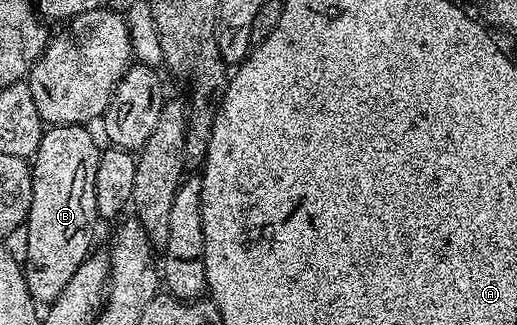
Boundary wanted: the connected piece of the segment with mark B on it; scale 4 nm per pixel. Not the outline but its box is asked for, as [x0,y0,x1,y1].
[24,123,100,305]

